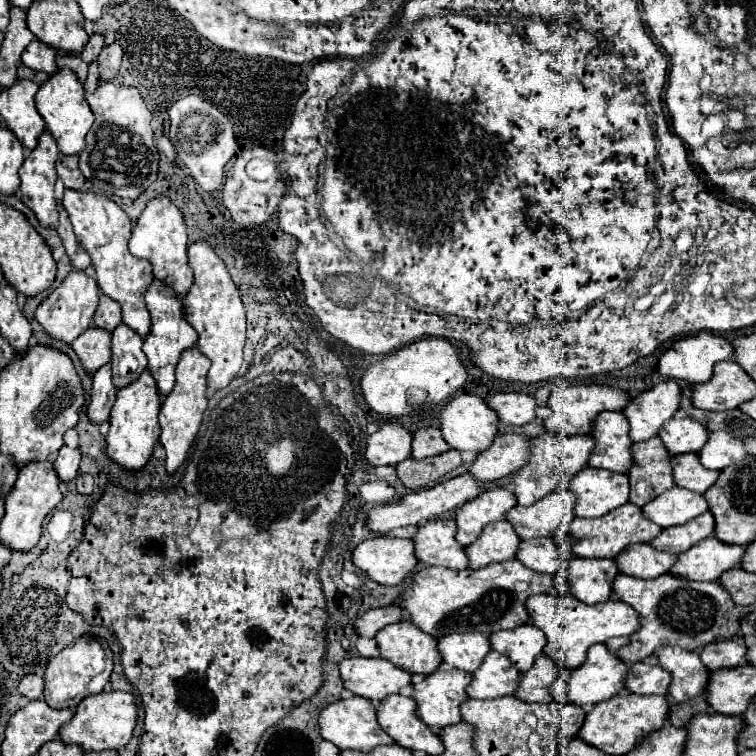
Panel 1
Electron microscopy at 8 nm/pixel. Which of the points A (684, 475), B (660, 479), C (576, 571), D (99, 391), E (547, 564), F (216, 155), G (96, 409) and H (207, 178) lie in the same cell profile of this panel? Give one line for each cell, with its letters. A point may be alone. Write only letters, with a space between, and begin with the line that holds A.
A
B
C
D G
E
F H

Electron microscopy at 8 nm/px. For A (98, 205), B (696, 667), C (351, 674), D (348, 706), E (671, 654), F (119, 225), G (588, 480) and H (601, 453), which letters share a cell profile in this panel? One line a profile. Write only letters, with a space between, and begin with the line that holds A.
A F
B E
C
D
G
H

